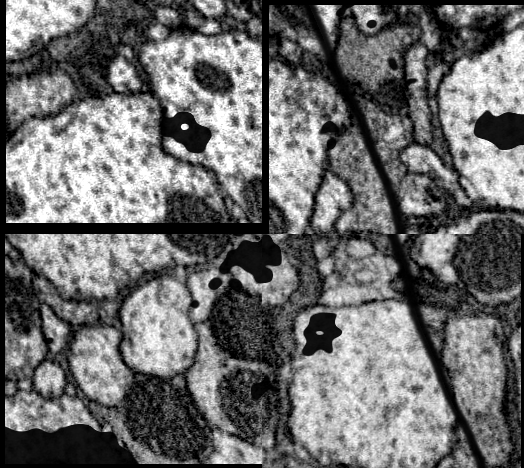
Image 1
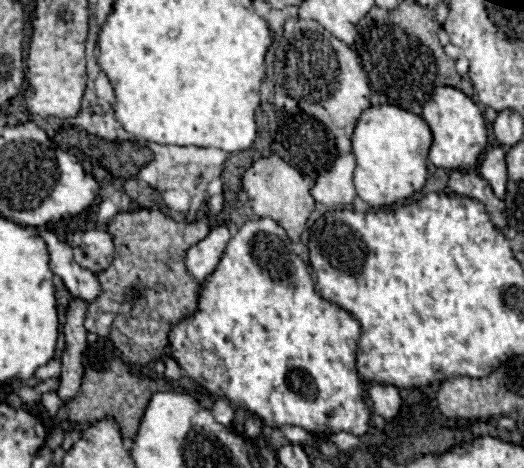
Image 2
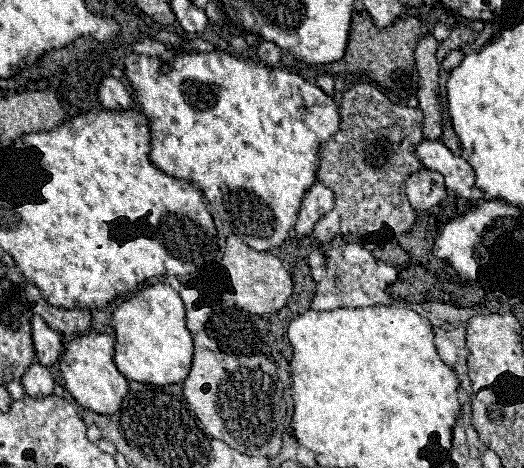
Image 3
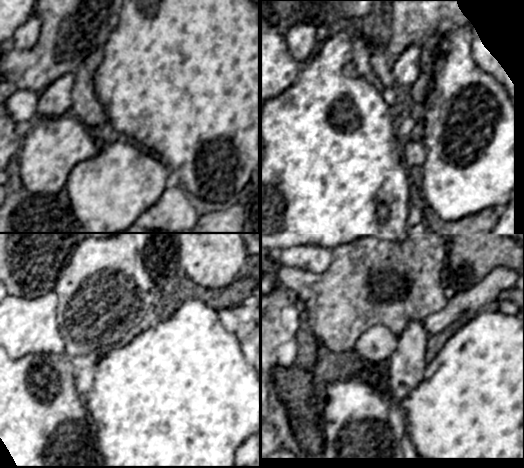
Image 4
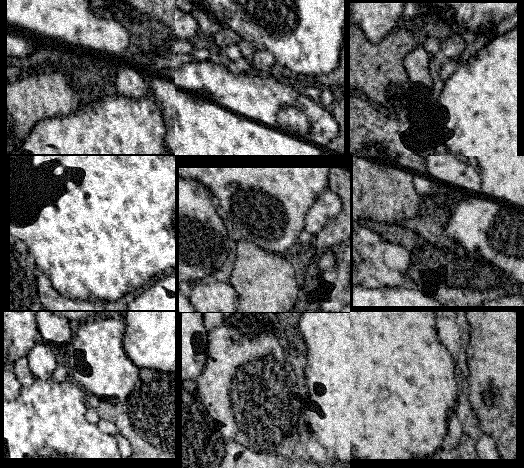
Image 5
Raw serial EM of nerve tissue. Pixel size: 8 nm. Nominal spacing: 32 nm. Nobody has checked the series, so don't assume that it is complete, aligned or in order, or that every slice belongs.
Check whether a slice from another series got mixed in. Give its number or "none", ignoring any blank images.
none

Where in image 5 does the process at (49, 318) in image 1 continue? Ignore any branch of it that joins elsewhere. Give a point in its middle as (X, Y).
(57, 330)

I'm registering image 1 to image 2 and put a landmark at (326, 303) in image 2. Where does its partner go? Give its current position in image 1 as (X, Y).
(203, 163)

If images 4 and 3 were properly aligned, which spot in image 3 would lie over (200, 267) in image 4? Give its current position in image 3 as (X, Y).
(265, 302)

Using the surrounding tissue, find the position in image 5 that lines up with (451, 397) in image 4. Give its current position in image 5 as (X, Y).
(505, 156)

